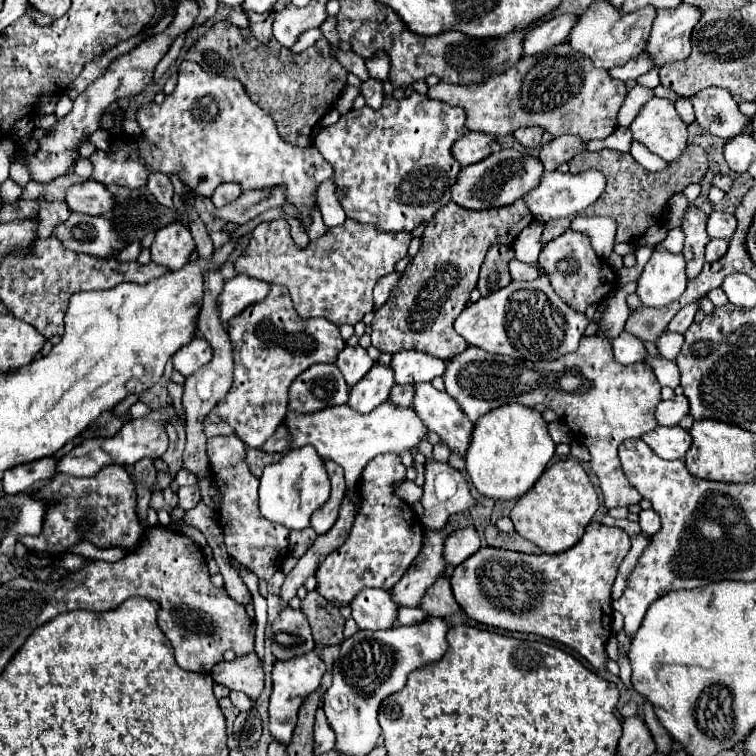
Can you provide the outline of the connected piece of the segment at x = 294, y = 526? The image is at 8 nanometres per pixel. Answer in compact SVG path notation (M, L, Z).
M302 446L288 450L280 462L264 468L260 476L260 512L266 520L284 524L288 530L302 530L310 526L310 516L314 510L326 504L330 498L330 480L322 458L312 446Z

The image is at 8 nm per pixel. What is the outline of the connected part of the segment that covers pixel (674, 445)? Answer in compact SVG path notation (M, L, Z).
M658 426L652 432L644 434L642 440L660 456L666 460L676 460L676 458L684 458L684 454L688 452L692 438L690 432L682 430L680 426L674 428L666 428L666 426Z

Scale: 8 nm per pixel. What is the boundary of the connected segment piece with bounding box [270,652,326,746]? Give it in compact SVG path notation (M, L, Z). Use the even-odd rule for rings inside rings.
M308 652L300 658L292 658L288 662L276 662L272 670L272 694L270 694L270 732L272 736L286 744L290 742L294 728L296 728L296 716L300 704L306 700L308 694L312 694L322 680L322 674L326 672L324 662L316 656L316 652Z

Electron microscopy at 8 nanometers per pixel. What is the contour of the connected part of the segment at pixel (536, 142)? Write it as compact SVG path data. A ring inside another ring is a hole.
M532 126L532 128L518 128L518 130L514 132L514 138L516 138L522 146L530 146L530 148L534 148L534 146L540 146L542 134L544 134L542 128Z

